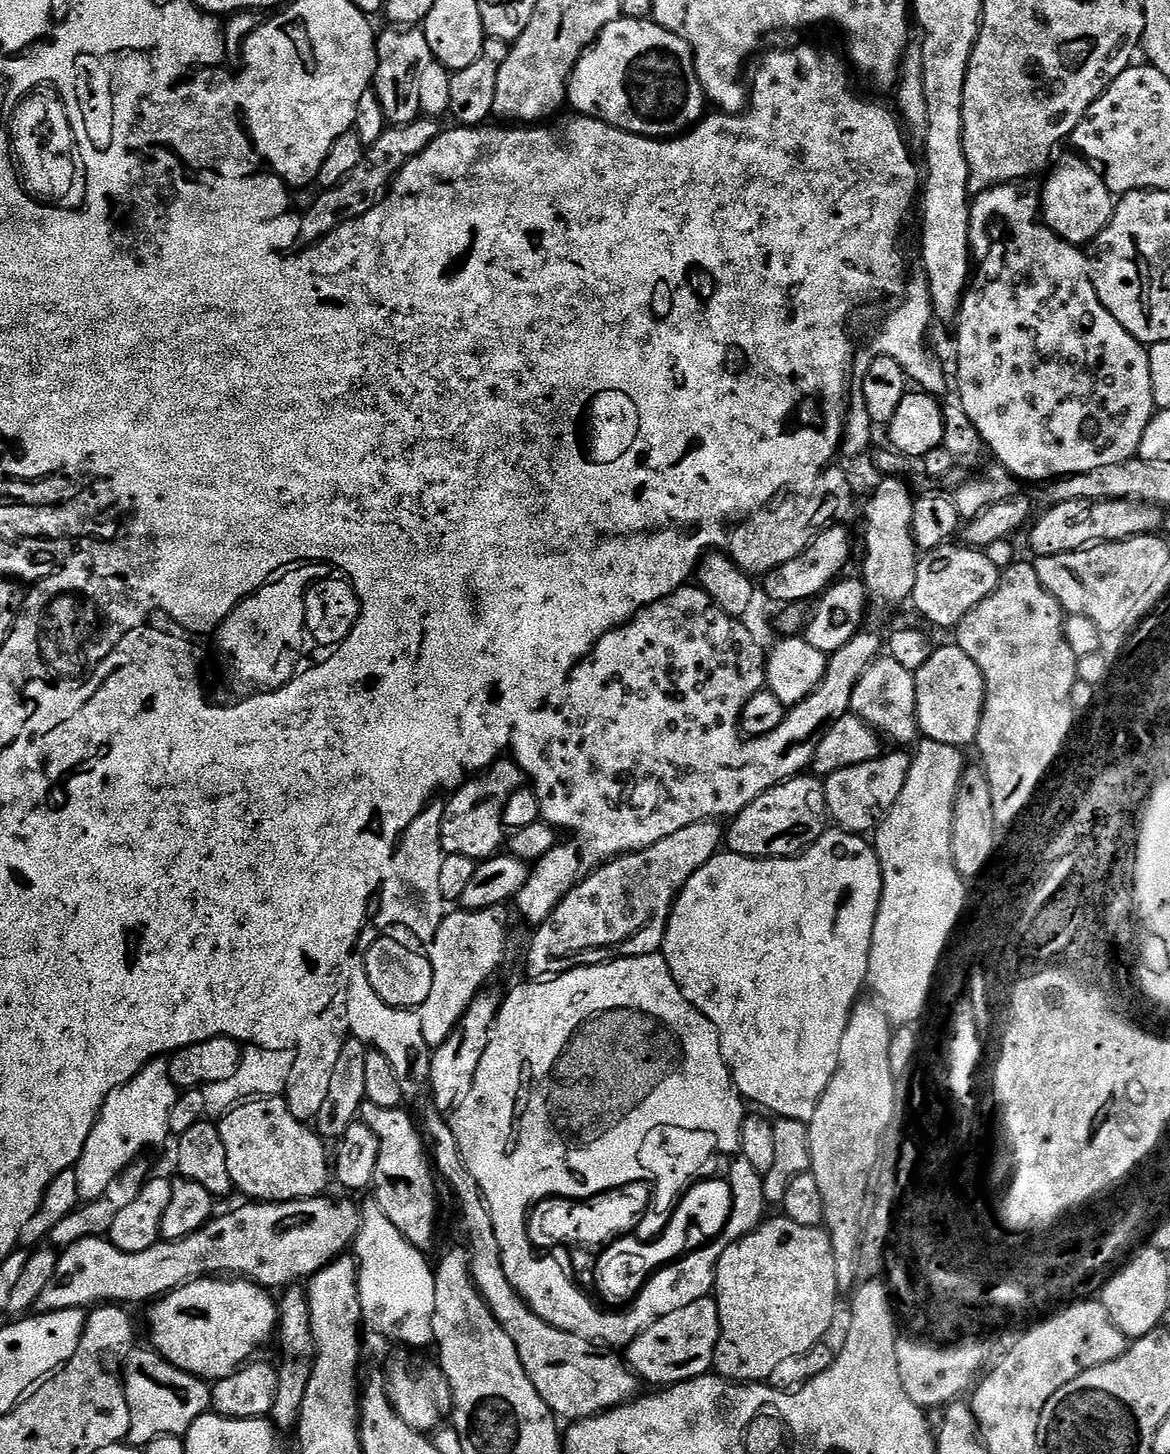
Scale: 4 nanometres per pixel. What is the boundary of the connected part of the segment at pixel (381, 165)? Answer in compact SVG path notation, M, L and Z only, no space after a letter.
M421 118L409 124L385 127L382 138L367 145L362 162L354 166L354 171L338 186L323 189L319 193L321 196L313 204L307 205L309 216L304 221L303 242L327 237L338 230L338 226L370 214L370 210L374 210L374 206L381 204L388 196L389 188L396 181L397 174L406 166L406 162L418 158L422 150L429 148L440 137L440 124L441 121L436 118Z

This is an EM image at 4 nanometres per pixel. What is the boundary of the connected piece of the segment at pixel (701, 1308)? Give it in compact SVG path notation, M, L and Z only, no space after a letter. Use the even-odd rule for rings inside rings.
M711 1295L703 1296L698 1302L690 1302L690 1306L682 1306L682 1310L674 1310L674 1314L666 1314L654 1326L650 1326L644 1332L639 1332L631 1344L627 1345L626 1363L641 1381L648 1384L660 1384L656 1386L671 1386L681 1384L684 1380L693 1380L699 1376L707 1376L713 1371L712 1359L714 1350L718 1346L720 1337L720 1319L718 1318L718 1306Z

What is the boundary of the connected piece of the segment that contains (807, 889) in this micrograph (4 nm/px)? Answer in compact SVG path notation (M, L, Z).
M824 831L818 838L818 842L811 844L799 856L791 858L757 860L754 856L739 856L727 850L721 851L714 858L710 858L706 866L698 869L690 878L690 882L686 882L686 886L680 891L676 903L672 906L672 913L668 916L668 925L664 931L662 955L670 966L670 974L674 982L678 982L684 997L703 1016L710 1018L710 1022L714 1022L720 1035L724 1061L728 1064L736 1091L745 1101L753 1100L760 1107L757 1109L785 1120L805 1122L812 1120L816 1103L822 1098L826 1086L830 1086L830 1078L834 1078L840 1057L842 1034L846 1034L852 1009L861 999L860 991L865 991L866 988L870 950L874 938L874 922L880 909L880 899L884 889L880 859L875 847L869 841L867 844L864 841L867 839L855 832L832 831Z

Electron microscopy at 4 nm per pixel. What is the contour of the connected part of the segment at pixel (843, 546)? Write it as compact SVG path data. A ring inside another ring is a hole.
M843 523L833 524L831 528L820 533L802 555L798 558L790 558L790 562L778 566L763 577L763 595L765 592L770 599L777 600L777 605L787 606L815 601L817 597L827 592L837 580L845 575L844 567L852 556L852 536L844 527Z

